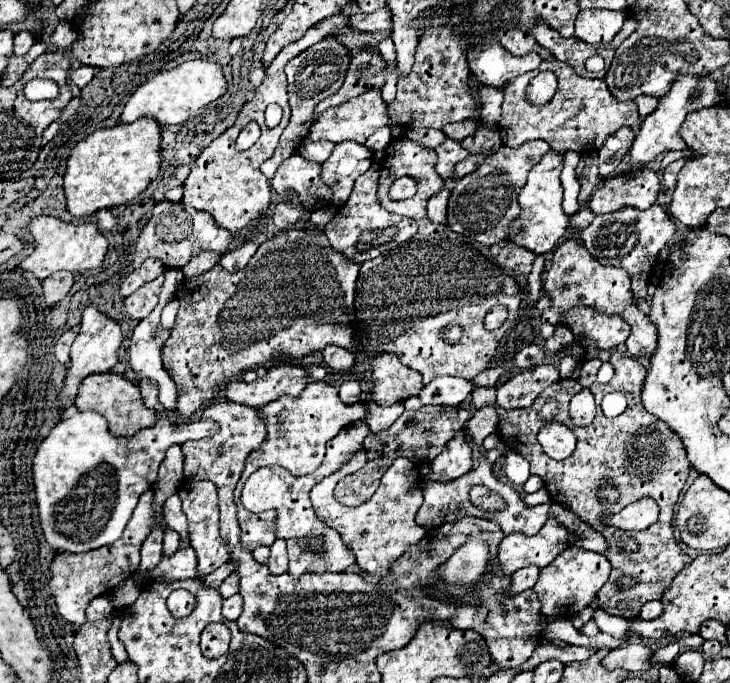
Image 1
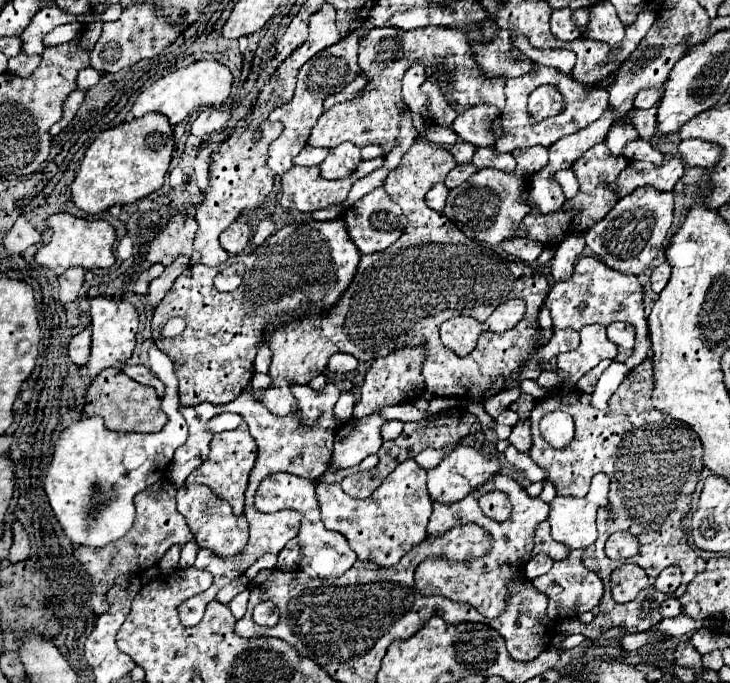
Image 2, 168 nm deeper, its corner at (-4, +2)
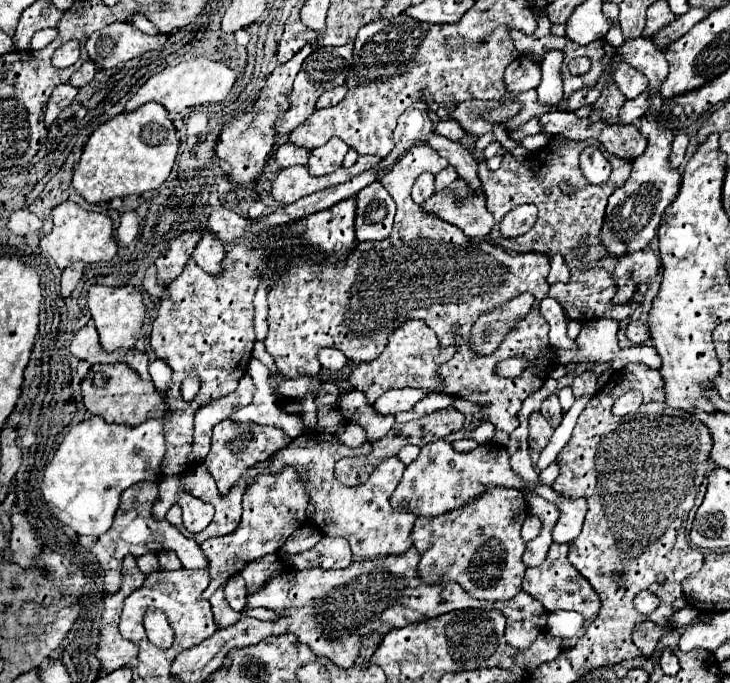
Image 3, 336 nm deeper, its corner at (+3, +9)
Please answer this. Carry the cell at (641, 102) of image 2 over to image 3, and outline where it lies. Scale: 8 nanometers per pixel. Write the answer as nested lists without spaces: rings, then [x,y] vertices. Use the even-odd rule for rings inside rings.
[[[620,63],[616,67],[614,81],[626,99],[636,99],[640,93],[648,89],[648,79],[640,71],[628,67],[626,63]]]

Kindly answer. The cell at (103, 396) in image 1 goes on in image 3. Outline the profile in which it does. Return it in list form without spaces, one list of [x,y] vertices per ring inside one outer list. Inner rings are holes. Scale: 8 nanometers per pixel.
[[[126,363],[92,365],[82,381],[82,397],[92,415],[100,415],[106,423],[122,423],[128,427],[136,427],[150,417],[160,417],[166,411],[166,403],[160,399],[154,385],[150,381],[142,381]]]

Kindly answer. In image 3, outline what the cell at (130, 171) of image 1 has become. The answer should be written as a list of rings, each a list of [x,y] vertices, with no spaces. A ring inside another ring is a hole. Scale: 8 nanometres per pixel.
[[[148,103],[136,111],[120,113],[102,123],[84,145],[80,163],[72,175],[72,187],[88,203],[112,201],[114,197],[142,195],[158,189],[170,175],[178,151],[172,121],[162,105]]]

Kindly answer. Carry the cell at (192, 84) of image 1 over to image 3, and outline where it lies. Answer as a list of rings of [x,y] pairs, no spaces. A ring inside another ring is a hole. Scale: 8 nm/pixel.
[[[196,57],[190,61],[182,61],[174,67],[166,67],[164,71],[152,75],[126,103],[126,111],[134,111],[140,105],[154,101],[166,107],[168,113],[180,113],[186,107],[198,107],[198,105],[206,105],[206,103],[218,103],[222,99],[226,99],[226,95],[230,93],[234,81],[236,81],[238,73],[232,71],[228,65],[220,63],[220,61],[210,61],[206,57]]]

